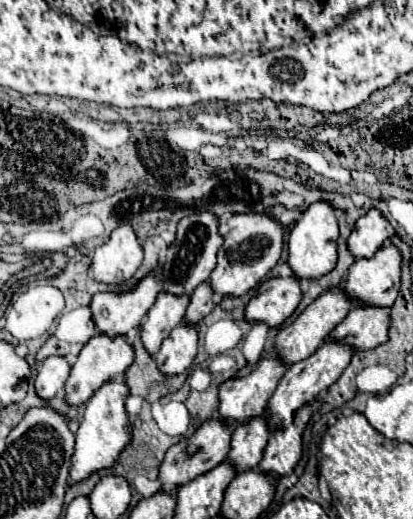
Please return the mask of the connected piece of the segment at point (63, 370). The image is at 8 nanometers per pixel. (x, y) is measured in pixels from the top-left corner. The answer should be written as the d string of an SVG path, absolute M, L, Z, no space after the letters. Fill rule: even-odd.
M51 356L43 360L35 378L35 392L39 398L49 402L65 384L69 376L69 362L63 356Z

